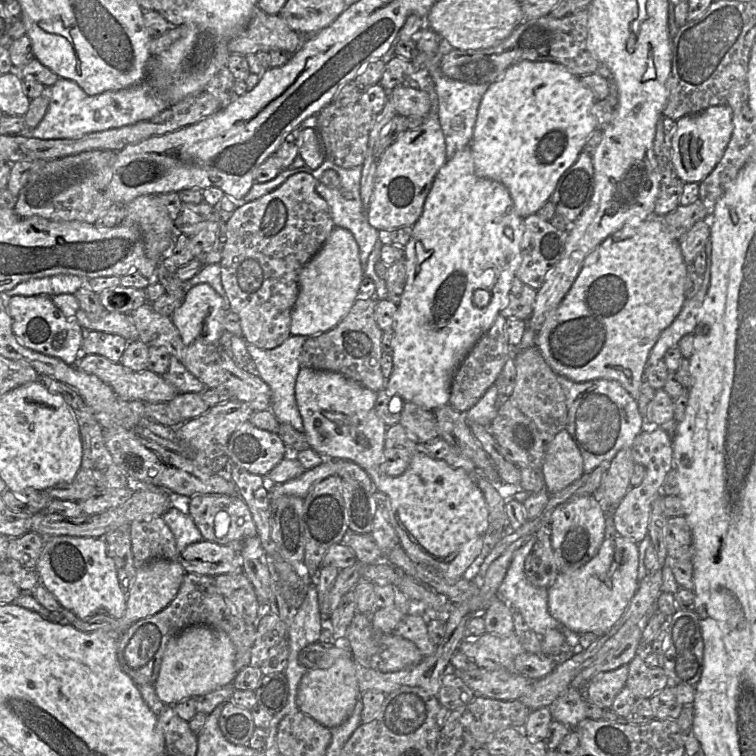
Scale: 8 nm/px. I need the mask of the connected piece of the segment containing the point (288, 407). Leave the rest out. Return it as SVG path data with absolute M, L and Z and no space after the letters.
M290 335L281 345L274 349L261 349L253 344L247 344L247 352L253 363L253 371L268 385L271 391L271 410L279 423L287 423L297 431L304 433L304 426L299 412L295 384L301 368L300 355L302 345L308 337Z

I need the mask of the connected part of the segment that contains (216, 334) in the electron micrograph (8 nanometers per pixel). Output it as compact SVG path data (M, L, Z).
M201 283L187 287L183 301L170 316L185 345L196 341L218 344L224 330L222 318L226 314L225 300L209 284Z

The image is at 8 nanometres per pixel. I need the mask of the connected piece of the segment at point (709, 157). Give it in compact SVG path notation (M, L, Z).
M718 105L686 115L676 121L671 137L672 162L677 177L685 183L700 183L721 160L733 132L733 111L727 105Z

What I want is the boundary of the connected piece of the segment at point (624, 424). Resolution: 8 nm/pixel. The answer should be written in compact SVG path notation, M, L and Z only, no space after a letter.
M563 376L558 381L567 406L566 430L583 457L583 470L591 473L603 461L611 462L623 448L631 448L636 436L644 430L644 417L637 402L617 381L598 379L583 383Z

